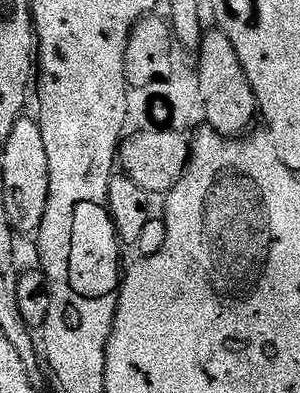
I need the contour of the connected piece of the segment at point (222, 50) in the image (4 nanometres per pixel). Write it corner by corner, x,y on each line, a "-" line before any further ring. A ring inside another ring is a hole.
220,31
206,32
199,46
201,54
197,57
195,69
195,93
201,96
201,109
205,112
205,121
210,130
224,137
241,137
250,132
249,124
258,116
255,91
231,47
231,39

